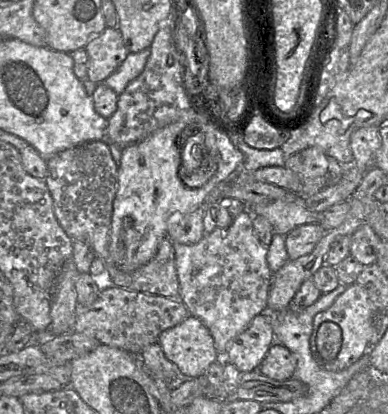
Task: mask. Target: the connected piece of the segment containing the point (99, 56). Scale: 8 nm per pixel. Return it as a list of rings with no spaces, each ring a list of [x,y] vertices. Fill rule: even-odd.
[[[106,27],[85,47],[89,57],[88,79],[104,82],[125,60],[128,50],[118,28]]]

